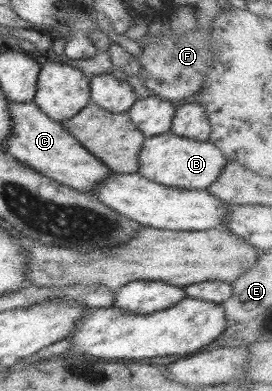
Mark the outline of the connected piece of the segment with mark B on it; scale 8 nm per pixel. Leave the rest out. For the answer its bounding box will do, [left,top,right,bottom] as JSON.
[138,131,227,190]

